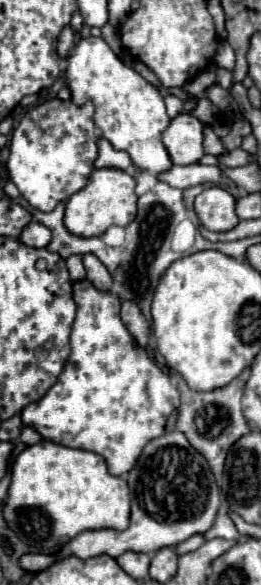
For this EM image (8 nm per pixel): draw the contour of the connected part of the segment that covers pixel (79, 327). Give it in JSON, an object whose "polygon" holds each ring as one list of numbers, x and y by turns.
{"polygon":[[83,280,73,284,73,300,77,304,77,316,71,330,71,354,57,384,37,404,25,406,21,412,23,426,37,430,45,440,55,444,95,452,107,462,109,474,123,476,135,466,143,446,165,432,167,416,179,408,179,392,171,384,171,378,149,358,145,348,135,344,135,338,121,320,119,298,99,292,89,280]]}

